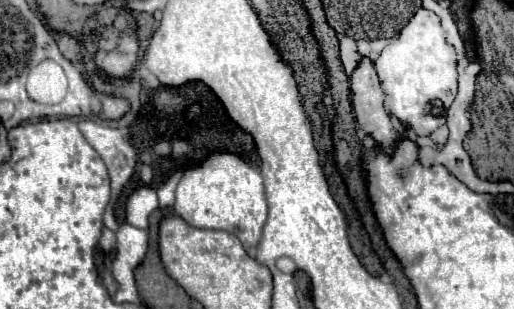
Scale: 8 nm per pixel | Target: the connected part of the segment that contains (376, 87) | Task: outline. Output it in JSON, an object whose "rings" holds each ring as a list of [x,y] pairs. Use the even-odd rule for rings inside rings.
{"rings":[[[362,57],[356,69],[350,75],[350,91],[352,91],[352,115],[358,125],[374,137],[386,151],[392,151],[398,141],[398,131],[392,125],[392,117],[384,109],[384,91],[380,87],[378,73],[370,57]]]}

